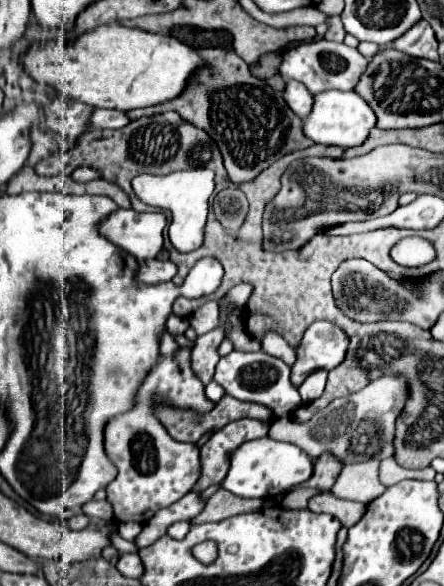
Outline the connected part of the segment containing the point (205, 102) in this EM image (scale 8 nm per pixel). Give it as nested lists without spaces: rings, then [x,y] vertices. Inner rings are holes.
[[[199,49],[199,53],[207,59],[211,71],[199,71],[187,95],[181,95],[175,103],[165,103],[165,109],[163,105],[145,107],[129,111],[127,115],[139,119],[143,115],[177,111],[185,121],[203,129],[217,143],[229,179],[237,185],[253,181],[277,159],[313,145],[303,133],[303,121],[289,109],[275,89],[251,75],[243,59],[225,49]]]

